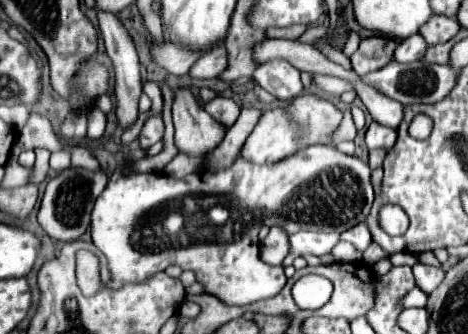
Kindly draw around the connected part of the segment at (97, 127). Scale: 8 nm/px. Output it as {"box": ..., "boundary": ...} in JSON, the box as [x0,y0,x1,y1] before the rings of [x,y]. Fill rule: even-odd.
{"box":[87,108,107,140],"boundary":[[[93,108],[93,112],[89,112],[87,120],[89,120],[89,126],[87,126],[87,138],[91,138],[91,140],[101,138],[103,132],[105,132],[105,122],[107,122],[105,114],[103,114],[99,108]]]}

